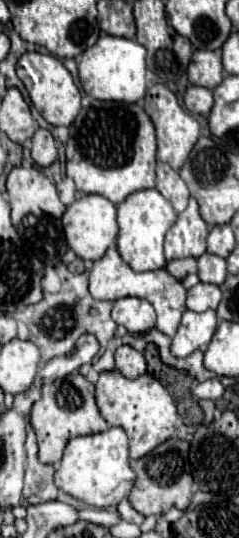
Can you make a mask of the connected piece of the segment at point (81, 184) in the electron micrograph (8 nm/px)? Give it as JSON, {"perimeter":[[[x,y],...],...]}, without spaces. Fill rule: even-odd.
{"perimeter":[[[90,96],[82,98],[82,108],[70,126],[70,138],[66,142],[66,176],[70,176],[76,188],[84,194],[100,194],[114,204],[120,204],[126,196],[156,186],[156,136],[150,116],[140,104],[102,102]]]}

